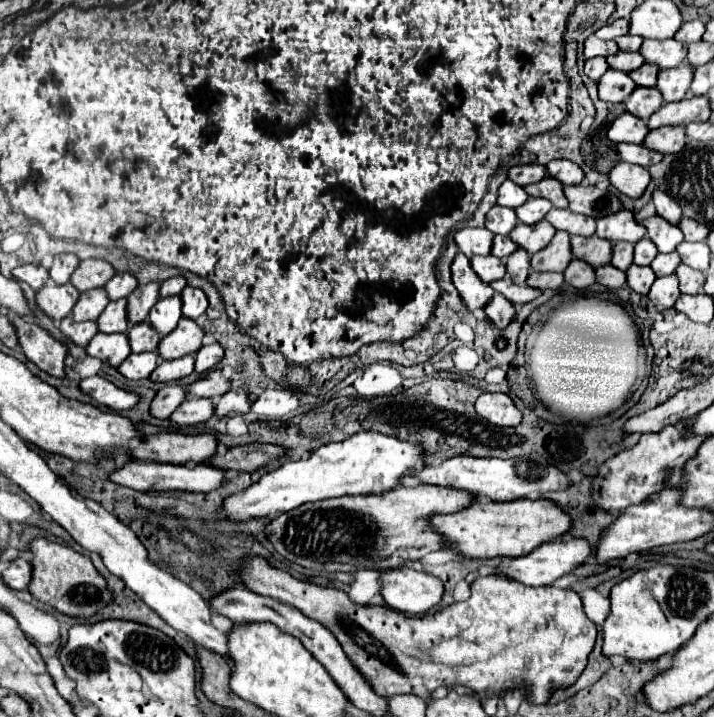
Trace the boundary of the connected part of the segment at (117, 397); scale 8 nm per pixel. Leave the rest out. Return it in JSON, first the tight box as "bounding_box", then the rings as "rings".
{"bounding_box":[79,377,139,411],"rings":[[[89,377],[89,379],[83,379],[79,383],[79,387],[91,395],[97,403],[101,405],[107,405],[115,411],[125,411],[125,409],[131,409],[139,403],[139,395],[137,393],[129,393],[125,389],[119,389],[117,385],[113,385],[111,381],[107,381],[105,377]]]}

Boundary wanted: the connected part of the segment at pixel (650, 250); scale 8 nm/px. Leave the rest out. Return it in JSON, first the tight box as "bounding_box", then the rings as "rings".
{"bounding_box":[633,237,657,265],"rings":[[[643,237],[641,241],[635,243],[635,259],[633,263],[637,265],[651,265],[651,261],[657,257],[657,247],[653,245],[653,241],[649,237]]]}

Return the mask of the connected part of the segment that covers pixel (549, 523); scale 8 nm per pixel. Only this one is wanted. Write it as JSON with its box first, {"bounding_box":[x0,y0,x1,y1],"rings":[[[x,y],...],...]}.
{"bounding_box":[433,499,573,557],"rings":[[[483,499],[459,513],[433,517],[433,525],[447,537],[445,549],[459,549],[465,557],[523,557],[539,545],[565,535],[573,527],[573,519],[549,499],[521,499],[507,503]]]}

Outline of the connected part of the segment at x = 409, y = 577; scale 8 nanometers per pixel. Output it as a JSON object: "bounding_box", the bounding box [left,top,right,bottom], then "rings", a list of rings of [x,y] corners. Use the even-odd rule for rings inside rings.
{"bounding_box":[381,569,445,615],"rings":[[[393,569],[393,571],[381,571],[383,579],[383,599],[387,605],[401,613],[411,615],[423,615],[431,607],[435,607],[445,589],[443,581],[429,573],[419,573],[413,569]]]}

